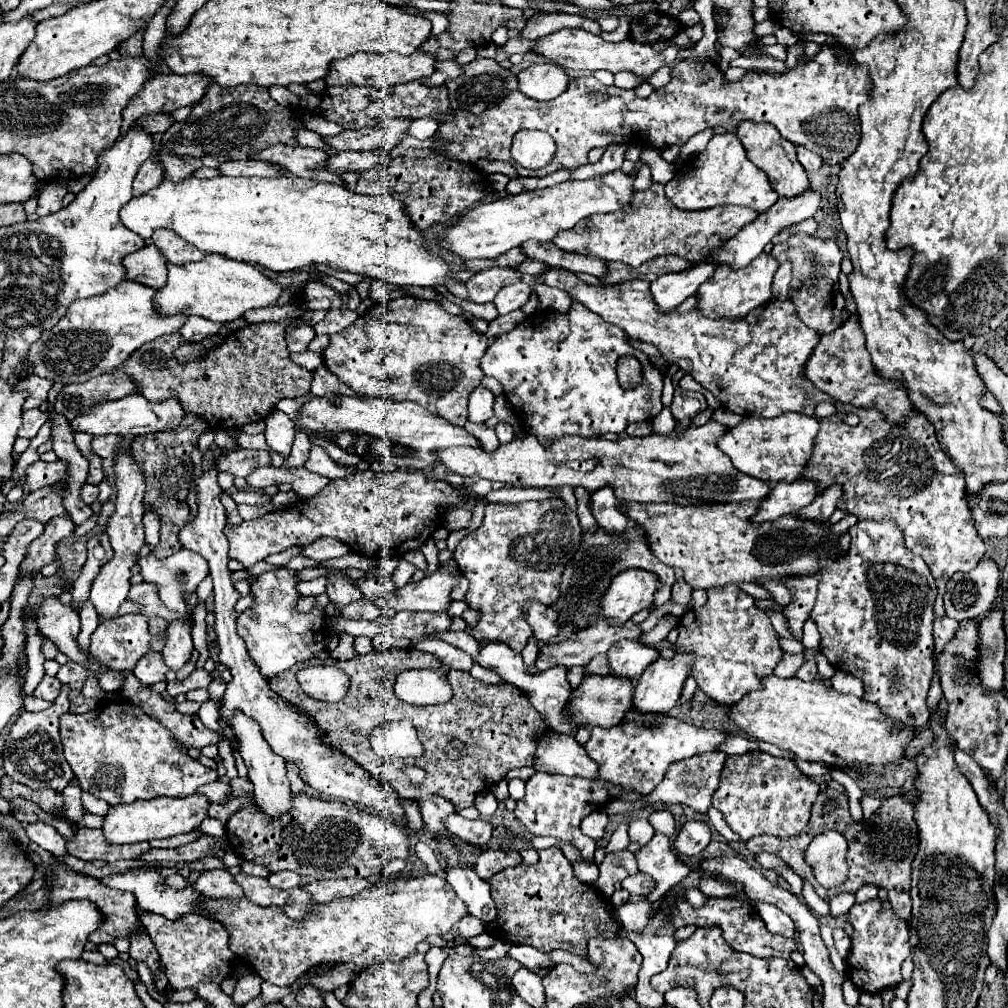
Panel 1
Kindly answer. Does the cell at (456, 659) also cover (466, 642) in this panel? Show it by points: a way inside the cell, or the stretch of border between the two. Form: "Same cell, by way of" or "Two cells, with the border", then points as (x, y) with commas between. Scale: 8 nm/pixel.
Two cells, with the border (421, 639), (443, 640), (443, 642), (448, 642), (449, 644), (459, 648), (459, 650), (463, 650), (463, 652), (469, 654), (474, 659)

